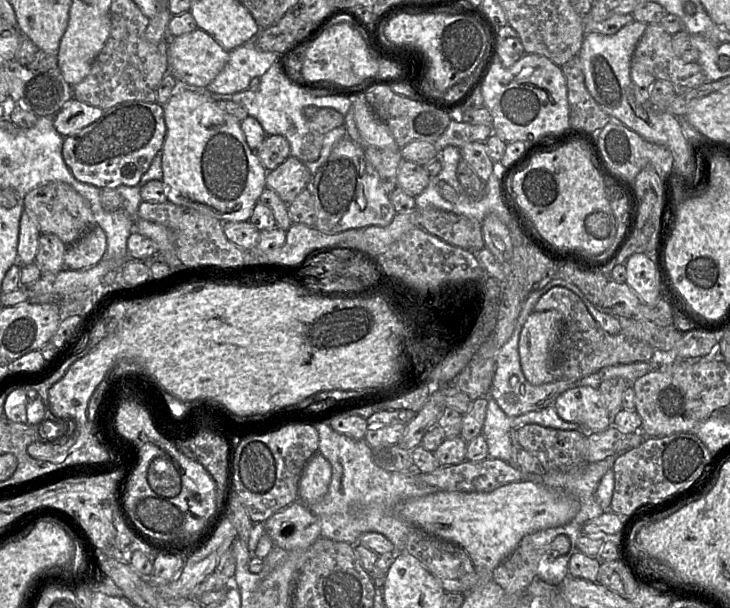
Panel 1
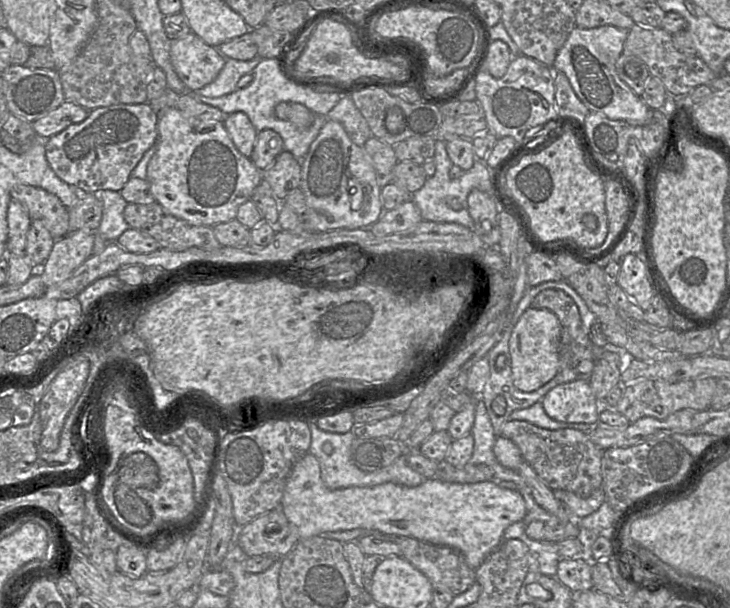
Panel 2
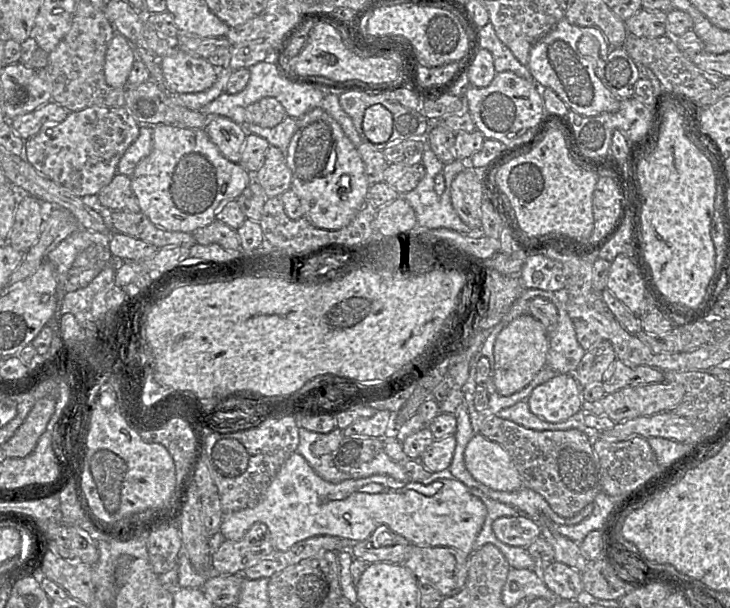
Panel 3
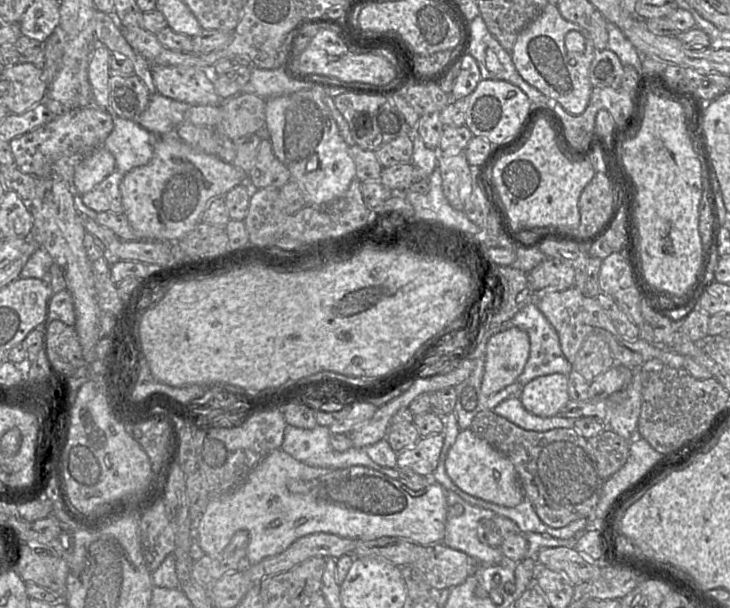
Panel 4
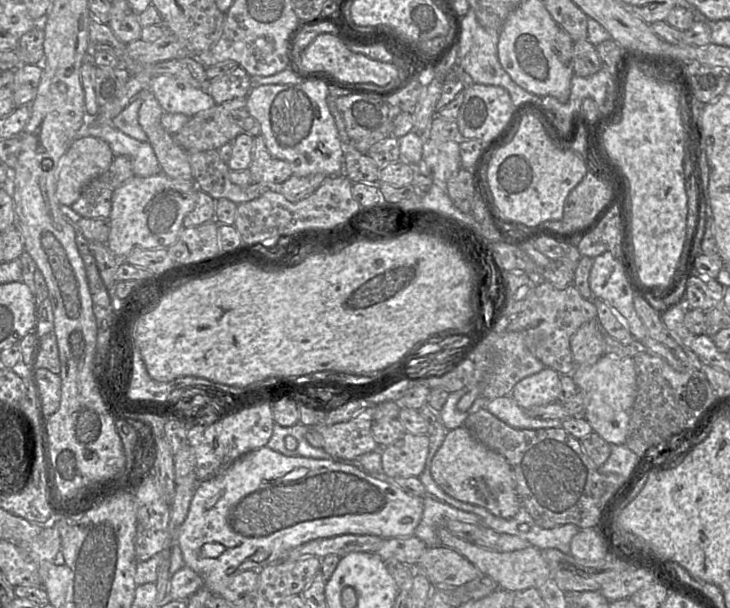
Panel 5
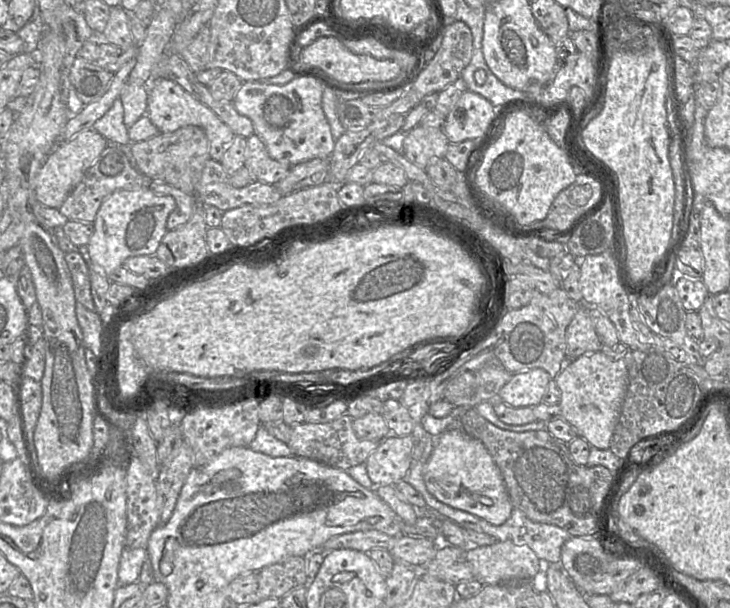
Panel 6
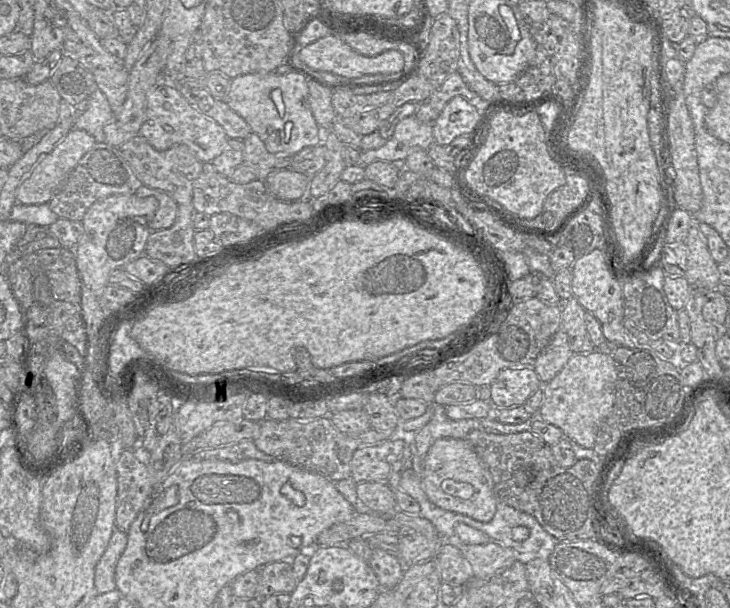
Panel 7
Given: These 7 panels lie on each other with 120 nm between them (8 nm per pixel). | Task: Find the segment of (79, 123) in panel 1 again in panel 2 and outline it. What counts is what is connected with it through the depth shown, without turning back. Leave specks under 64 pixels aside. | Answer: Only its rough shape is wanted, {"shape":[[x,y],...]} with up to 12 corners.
{"shape":[[65,101],[32,122],[38,137],[49,138],[86,119],[89,110]]}

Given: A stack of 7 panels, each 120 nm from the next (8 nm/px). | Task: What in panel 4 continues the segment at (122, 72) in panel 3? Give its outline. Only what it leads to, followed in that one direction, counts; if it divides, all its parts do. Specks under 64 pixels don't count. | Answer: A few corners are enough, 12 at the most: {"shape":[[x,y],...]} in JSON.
{"shape":[[97,47],[88,65],[92,105],[108,106],[109,59]]}

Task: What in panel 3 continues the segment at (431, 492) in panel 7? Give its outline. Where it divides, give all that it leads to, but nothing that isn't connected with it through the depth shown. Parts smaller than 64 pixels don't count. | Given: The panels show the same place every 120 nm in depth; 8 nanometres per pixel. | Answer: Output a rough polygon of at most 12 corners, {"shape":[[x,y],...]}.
{"shape":[[480,433],[464,463],[476,481],[512,492],[523,478],[506,449]]}

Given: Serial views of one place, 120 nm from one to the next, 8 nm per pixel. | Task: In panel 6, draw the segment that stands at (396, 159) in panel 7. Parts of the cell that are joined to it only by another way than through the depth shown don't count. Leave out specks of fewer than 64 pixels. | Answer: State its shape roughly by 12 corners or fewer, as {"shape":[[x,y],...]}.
{"shape":[[416,126],[403,154],[425,169],[445,158],[449,141],[436,128]]}

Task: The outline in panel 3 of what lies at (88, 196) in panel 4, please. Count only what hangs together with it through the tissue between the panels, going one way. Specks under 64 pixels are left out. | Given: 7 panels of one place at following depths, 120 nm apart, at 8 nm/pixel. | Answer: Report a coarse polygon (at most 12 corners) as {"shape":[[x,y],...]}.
{"shape":[[115,174],[97,193],[111,211],[140,212],[129,176]]}

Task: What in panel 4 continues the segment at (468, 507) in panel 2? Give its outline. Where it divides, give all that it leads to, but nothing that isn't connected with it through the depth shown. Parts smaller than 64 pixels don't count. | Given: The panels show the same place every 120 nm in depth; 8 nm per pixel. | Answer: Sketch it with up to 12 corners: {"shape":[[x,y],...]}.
{"shape":[[281,448],[213,498],[207,555],[249,565],[306,535],[442,543],[447,490]]}

